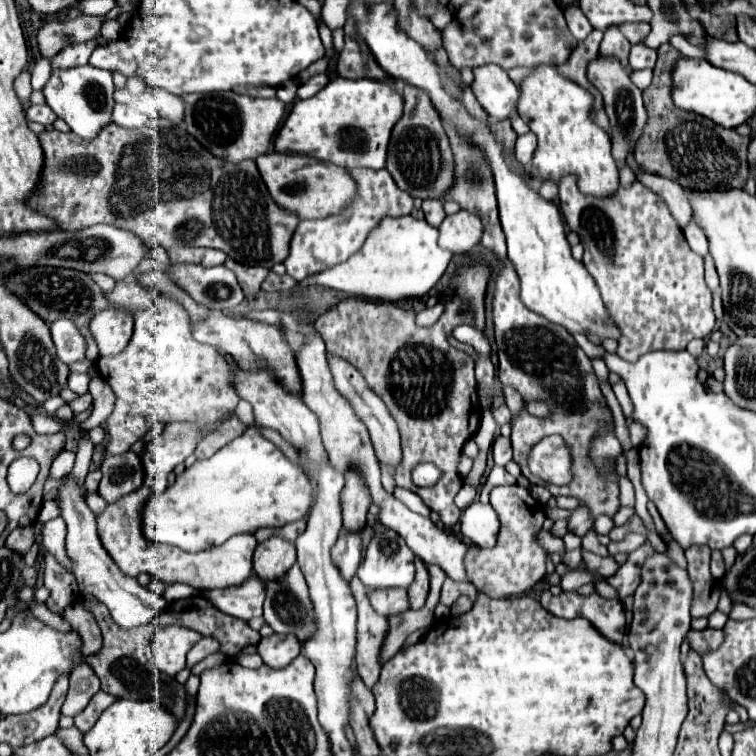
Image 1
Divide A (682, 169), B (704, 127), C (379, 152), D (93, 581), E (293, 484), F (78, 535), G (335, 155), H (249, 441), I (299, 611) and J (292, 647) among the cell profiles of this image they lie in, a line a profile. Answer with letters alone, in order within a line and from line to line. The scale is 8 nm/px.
A B
C G
D F
E H
I
J

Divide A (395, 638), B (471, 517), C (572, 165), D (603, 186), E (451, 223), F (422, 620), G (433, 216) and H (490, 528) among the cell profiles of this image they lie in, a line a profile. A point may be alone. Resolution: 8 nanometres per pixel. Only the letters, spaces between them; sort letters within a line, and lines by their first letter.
A F
B H
C D
E
G

